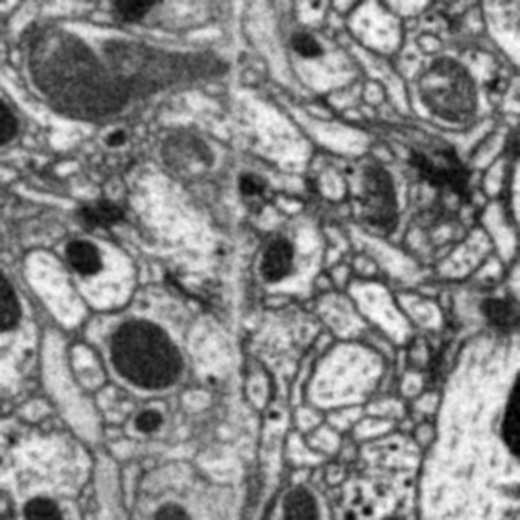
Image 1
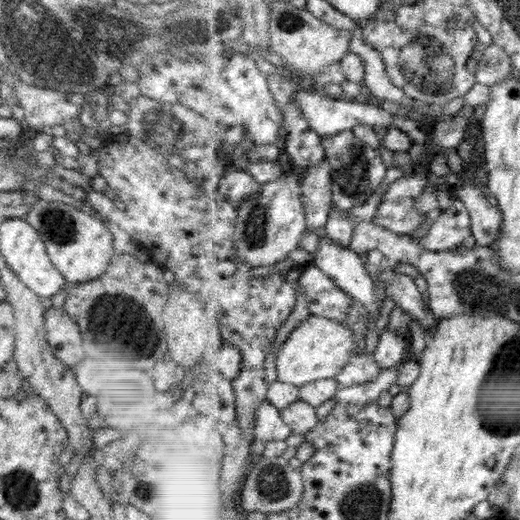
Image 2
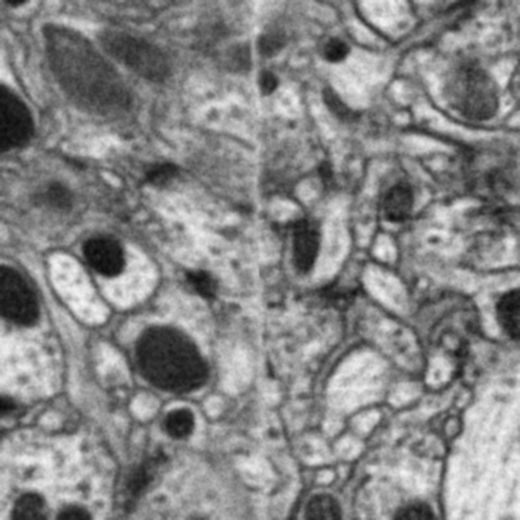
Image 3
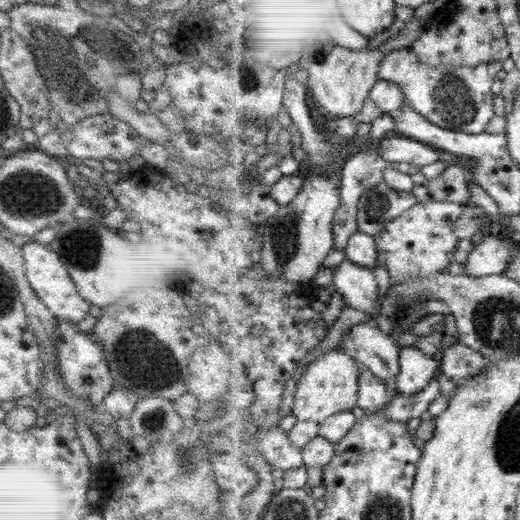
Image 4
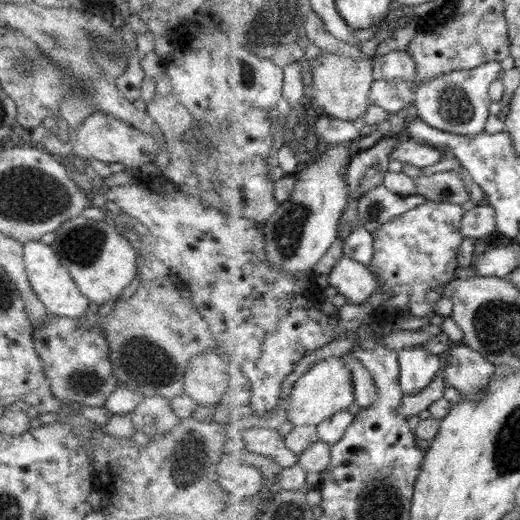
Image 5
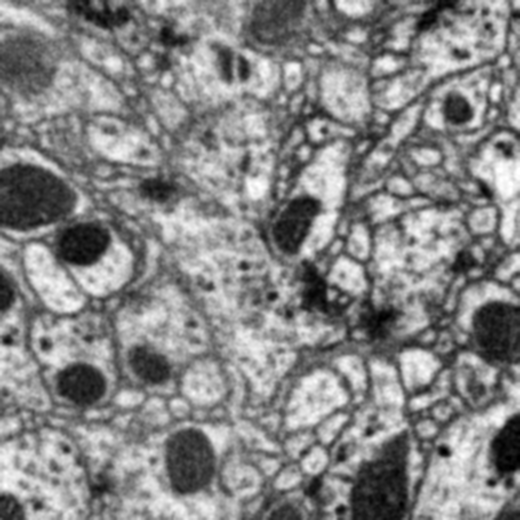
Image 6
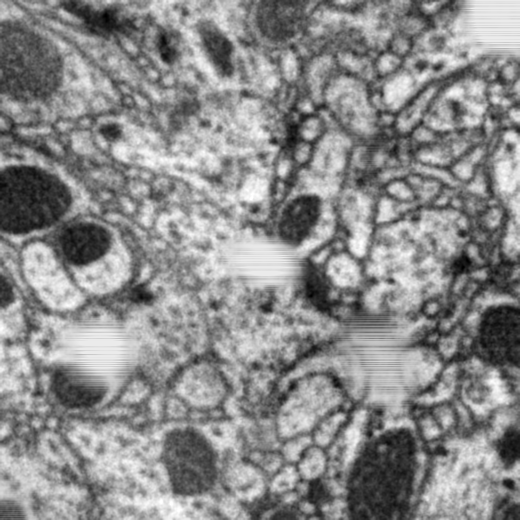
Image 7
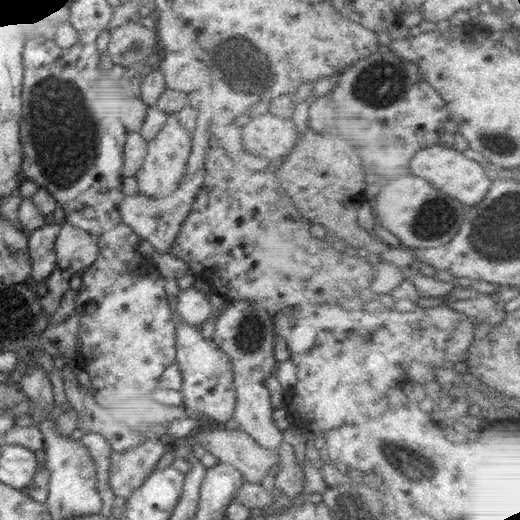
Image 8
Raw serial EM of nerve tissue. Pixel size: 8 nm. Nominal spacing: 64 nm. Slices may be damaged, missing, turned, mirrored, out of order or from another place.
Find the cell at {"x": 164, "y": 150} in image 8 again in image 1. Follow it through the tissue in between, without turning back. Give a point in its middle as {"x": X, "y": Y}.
{"x": 347, "y": 375}

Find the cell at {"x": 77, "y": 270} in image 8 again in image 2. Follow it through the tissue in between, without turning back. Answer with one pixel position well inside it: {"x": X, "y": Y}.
{"x": 390, "y": 353}

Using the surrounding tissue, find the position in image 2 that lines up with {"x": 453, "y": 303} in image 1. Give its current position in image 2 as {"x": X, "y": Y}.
{"x": 429, "y": 275}

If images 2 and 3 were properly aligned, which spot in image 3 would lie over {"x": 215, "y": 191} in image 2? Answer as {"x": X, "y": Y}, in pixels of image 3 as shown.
{"x": 261, "y": 219}

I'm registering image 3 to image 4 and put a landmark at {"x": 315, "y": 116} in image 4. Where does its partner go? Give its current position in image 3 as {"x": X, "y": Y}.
{"x": 335, "y": 114}

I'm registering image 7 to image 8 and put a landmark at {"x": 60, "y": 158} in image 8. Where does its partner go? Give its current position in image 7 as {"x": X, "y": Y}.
{"x": 395, "y": 458}

